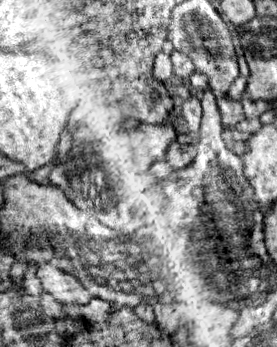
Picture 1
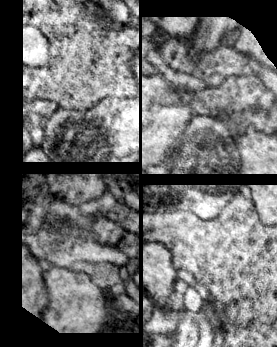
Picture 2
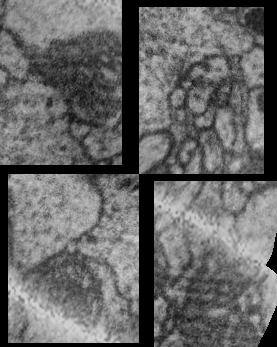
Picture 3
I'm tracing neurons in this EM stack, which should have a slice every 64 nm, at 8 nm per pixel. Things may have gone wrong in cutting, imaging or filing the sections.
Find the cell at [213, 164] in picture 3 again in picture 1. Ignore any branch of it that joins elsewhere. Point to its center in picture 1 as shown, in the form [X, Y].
[232, 111]

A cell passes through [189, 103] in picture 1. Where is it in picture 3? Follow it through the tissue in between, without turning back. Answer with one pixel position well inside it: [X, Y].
[187, 149]

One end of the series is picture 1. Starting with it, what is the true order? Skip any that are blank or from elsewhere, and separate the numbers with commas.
1, 3, 2

